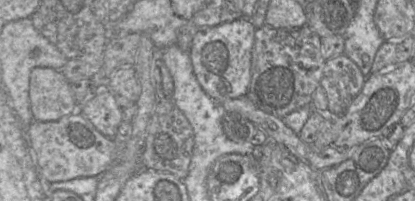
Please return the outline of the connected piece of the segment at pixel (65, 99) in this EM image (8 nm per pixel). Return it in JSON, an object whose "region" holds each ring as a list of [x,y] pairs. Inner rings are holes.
{"region":[[[36,67],[30,73],[30,109],[35,121],[57,121],[78,110],[69,81],[60,70]]]}

